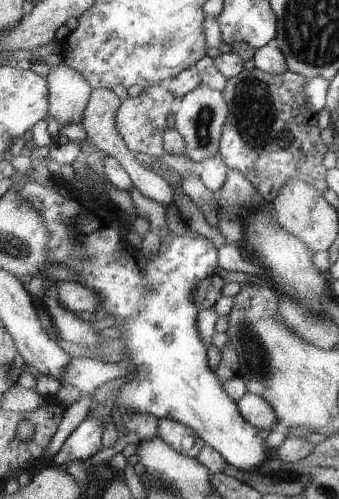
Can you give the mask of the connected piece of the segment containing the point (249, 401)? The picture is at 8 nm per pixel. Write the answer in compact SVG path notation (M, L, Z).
M247 391L242 398L237 401L240 412L244 418L253 426L268 430L277 429L279 419L276 409L261 395Z

